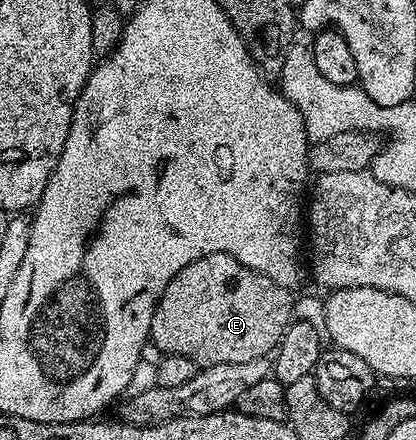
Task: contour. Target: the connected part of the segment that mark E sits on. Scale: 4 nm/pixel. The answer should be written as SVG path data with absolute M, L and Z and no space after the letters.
M214 253L213 255L205 255L193 263L189 263L189 267L182 269L182 271L180 271L180 273L171 280L169 287L165 287L165 291L161 295L161 299L153 311L149 341L152 346L156 345L156 347L160 349L160 354L174 355L176 357L188 357L189 360L194 361L196 366L199 367L205 365L224 365L225 363L249 363L258 357L267 357L268 354L270 354L272 350L282 342L283 334L287 332L292 321L292 290L281 287L277 283L273 283L273 279L262 277L262 275L257 271L253 271L249 267L245 267L245 263L241 263L237 259L233 259L233 255L229 255L228 253Z

